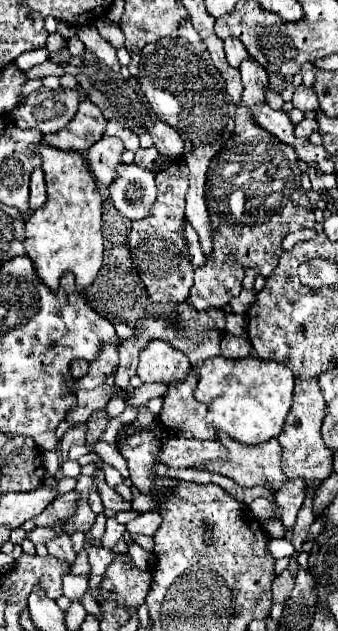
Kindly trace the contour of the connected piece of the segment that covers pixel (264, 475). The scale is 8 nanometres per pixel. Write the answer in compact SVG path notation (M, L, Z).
M217 432L217 438L227 448L229 456L225 460L209 460L207 464L201 464L199 468L213 472L213 474L227 476L227 478L235 480L239 486L247 486L247 488L265 486L265 482L269 480L273 484L273 490L279 490L287 482L287 476L283 476L283 470L281 470L281 448L279 448L277 440L269 440L267 444L259 444L259 446L247 446L247 444L241 444L233 438L229 438L223 432Z

